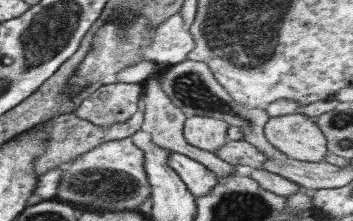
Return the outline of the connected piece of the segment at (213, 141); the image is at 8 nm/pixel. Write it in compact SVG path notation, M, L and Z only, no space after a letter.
M193 115L186 118L183 134L190 145L215 153L218 148L228 142L229 126L221 119Z

